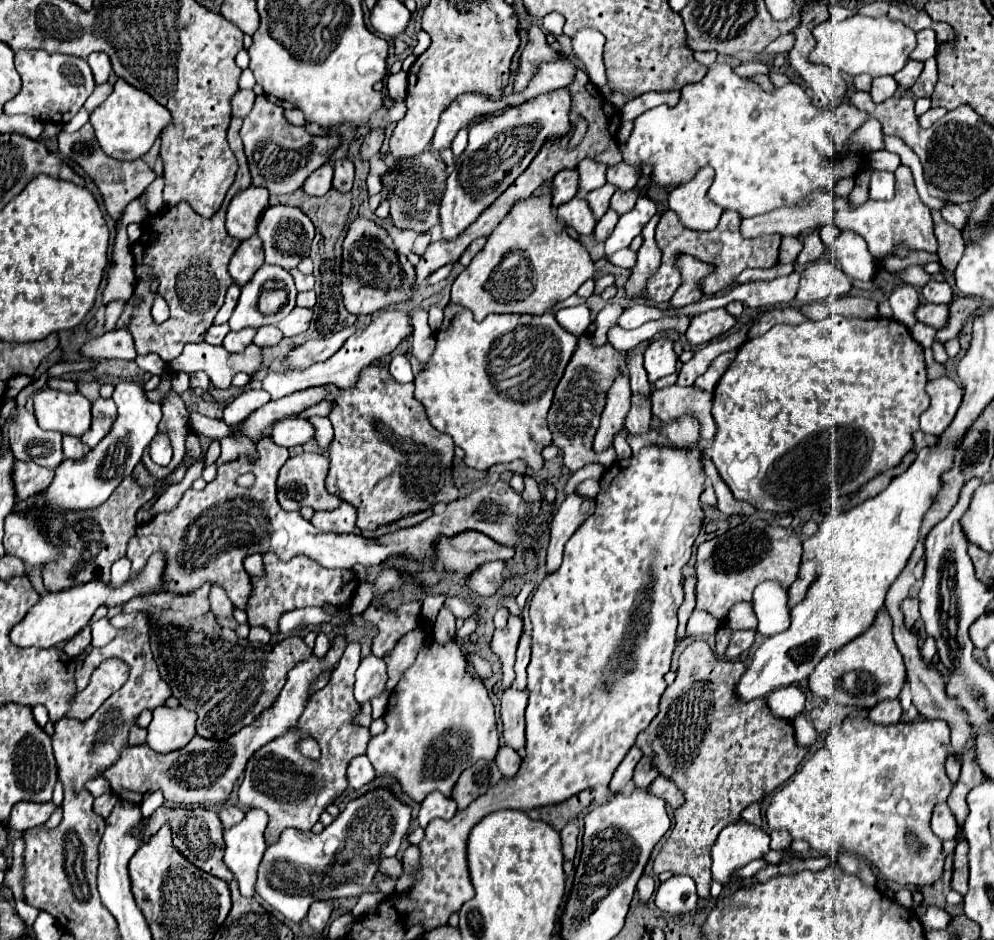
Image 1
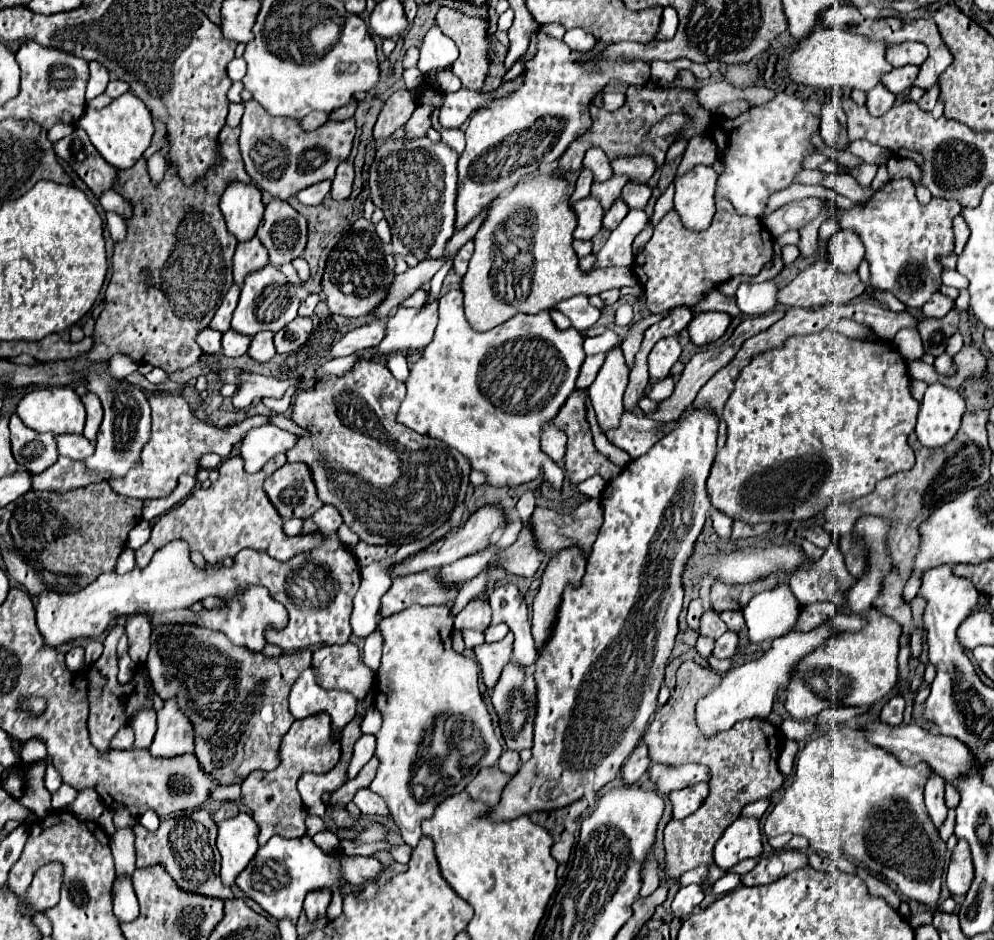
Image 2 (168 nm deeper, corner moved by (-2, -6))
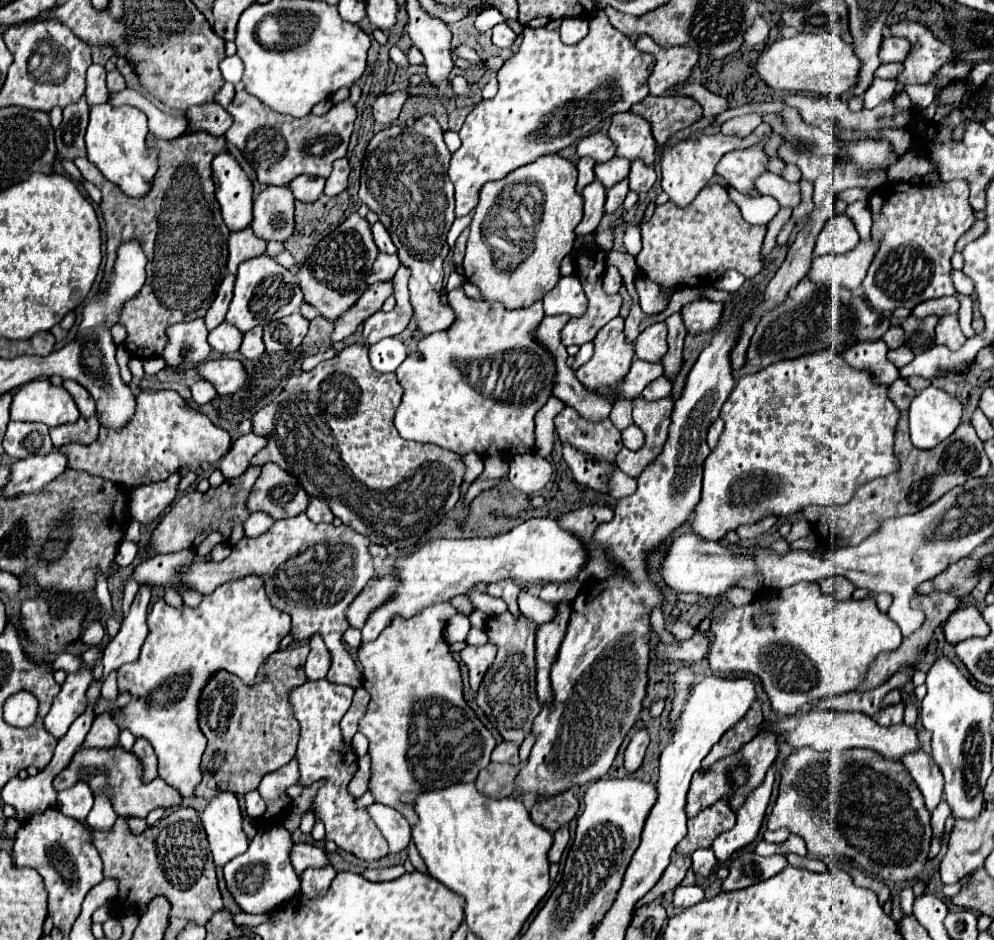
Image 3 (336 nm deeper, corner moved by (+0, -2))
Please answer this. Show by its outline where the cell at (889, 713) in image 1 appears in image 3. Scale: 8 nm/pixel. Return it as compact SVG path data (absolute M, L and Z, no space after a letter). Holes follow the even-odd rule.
M903 704L887 706L887 708L883 708L881 714L879 714L879 724L883 724L883 726L901 724L901 722L903 722Z

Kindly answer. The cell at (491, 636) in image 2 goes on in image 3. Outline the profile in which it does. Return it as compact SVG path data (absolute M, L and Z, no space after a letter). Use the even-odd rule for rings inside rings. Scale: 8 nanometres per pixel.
M471 628L467 638L465 638L465 644L483 646L483 644L487 644L487 634L483 634L483 630L479 630L479 628Z

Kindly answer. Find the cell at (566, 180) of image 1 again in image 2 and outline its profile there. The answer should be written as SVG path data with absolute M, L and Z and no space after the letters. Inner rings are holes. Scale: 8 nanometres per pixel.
M581 170L581 174L579 174L579 178L577 178L577 184L575 184L575 192L573 192L573 196L569 198L569 204L573 206L575 202L579 202L579 200L583 200L583 198L587 198L589 196L589 190L591 190L591 184L593 184L593 174L589 172L589 170Z

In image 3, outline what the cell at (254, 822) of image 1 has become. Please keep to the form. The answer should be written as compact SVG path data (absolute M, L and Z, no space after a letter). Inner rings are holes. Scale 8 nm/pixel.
M219 792L213 796L201 812L201 822L217 866L225 866L249 848L249 840L241 828L243 816L235 794Z

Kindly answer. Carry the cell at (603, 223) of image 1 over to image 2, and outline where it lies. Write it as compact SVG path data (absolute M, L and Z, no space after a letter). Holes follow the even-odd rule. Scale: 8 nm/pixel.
M617 200L615 206L611 206L611 208L605 212L603 228L607 228L607 230L615 230L615 228L619 226L619 222L627 216L627 212L629 212L629 208L627 208L621 200Z

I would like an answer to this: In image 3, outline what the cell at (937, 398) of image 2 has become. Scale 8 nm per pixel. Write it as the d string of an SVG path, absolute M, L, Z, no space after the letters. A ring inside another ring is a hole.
M929 386L909 406L911 442L919 450L931 450L949 438L961 422L961 402L947 392Z

